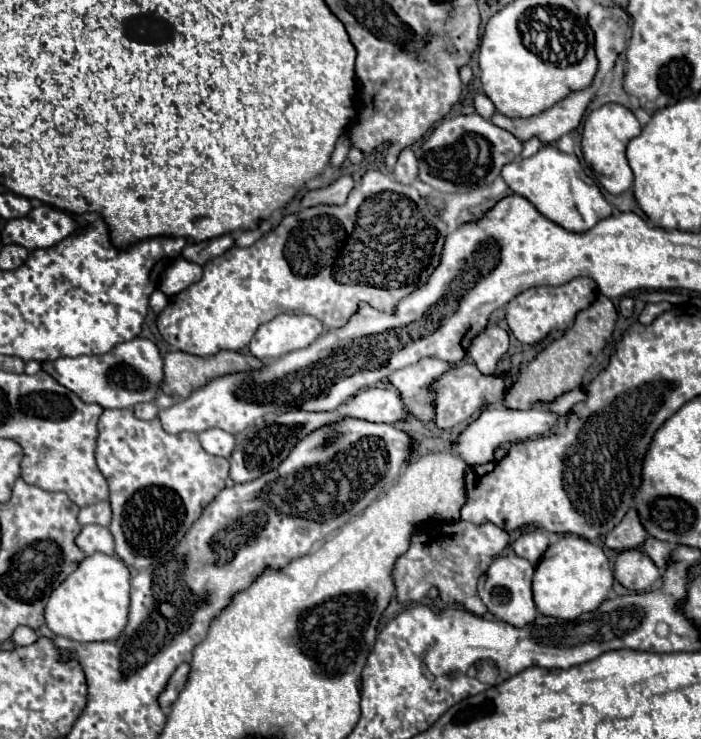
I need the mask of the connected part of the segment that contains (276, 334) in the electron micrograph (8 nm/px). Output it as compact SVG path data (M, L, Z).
M283 313L257 329L249 349L257 359L275 359L311 345L321 333L323 323L315 317Z

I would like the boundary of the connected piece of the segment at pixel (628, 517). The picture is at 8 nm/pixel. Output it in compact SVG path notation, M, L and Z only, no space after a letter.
M629 509L629 513L625 513L623 521L613 531L607 533L605 545L615 551L625 551L625 549L635 549L635 547L643 545L645 539L647 539L647 533L645 533L643 525L639 523L637 511Z

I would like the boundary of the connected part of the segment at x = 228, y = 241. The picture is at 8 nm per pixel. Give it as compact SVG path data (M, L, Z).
M221 235L203 243L189 243L183 249L183 257L197 263L197 265L205 265L209 259L225 253L227 249L231 249L235 245L235 237L233 235Z

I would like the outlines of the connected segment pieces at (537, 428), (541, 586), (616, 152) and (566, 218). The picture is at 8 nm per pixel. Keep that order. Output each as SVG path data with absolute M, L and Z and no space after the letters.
M497 407L497 409L485 409L461 435L459 441L455 445L455 455L459 455L463 461L467 461L469 465L483 465L493 461L493 451L499 445L505 443L517 443L517 441L527 441L531 437L539 437L543 433L547 433L549 429L553 429L557 423L561 423L561 419L565 419L559 413L547 411L547 409L527 409L527 411L513 411L513 409L505 409L505 407Z
M563 535L559 537L559 541L549 545L549 549L543 553L541 561L535 567L533 599L543 615L573 621L581 613L597 609L597 605L601 605L601 601L607 597L611 585L611 563L603 549L585 541L583 537Z
M607 103L599 109L593 109L585 119L583 139L581 139L585 163L593 169L597 181L613 195L619 195L633 185L633 171L627 163L625 147L639 133L641 133L641 125L639 125L637 117L619 103Z
M543 145L533 157L519 157L511 161L503 167L501 177L513 193L531 201L541 215L569 231L583 233L591 229L597 221L611 215L611 205L605 201L595 181L583 173L579 159L575 155L559 151L553 145Z

